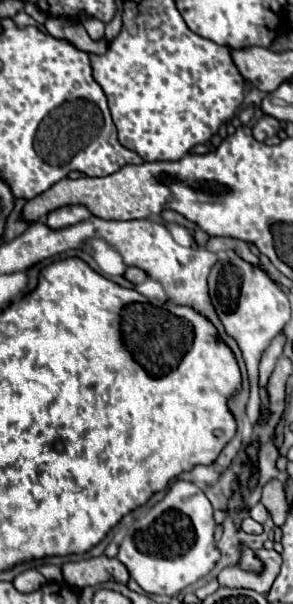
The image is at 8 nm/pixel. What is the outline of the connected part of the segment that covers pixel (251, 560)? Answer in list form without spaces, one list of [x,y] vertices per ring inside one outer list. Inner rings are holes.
[[[242,545],[238,565],[240,565],[240,569],[250,571],[250,573],[262,573],[262,569],[264,569],[262,561],[260,561],[260,559],[256,557],[256,553],[254,553],[250,547],[246,547],[246,545]]]

